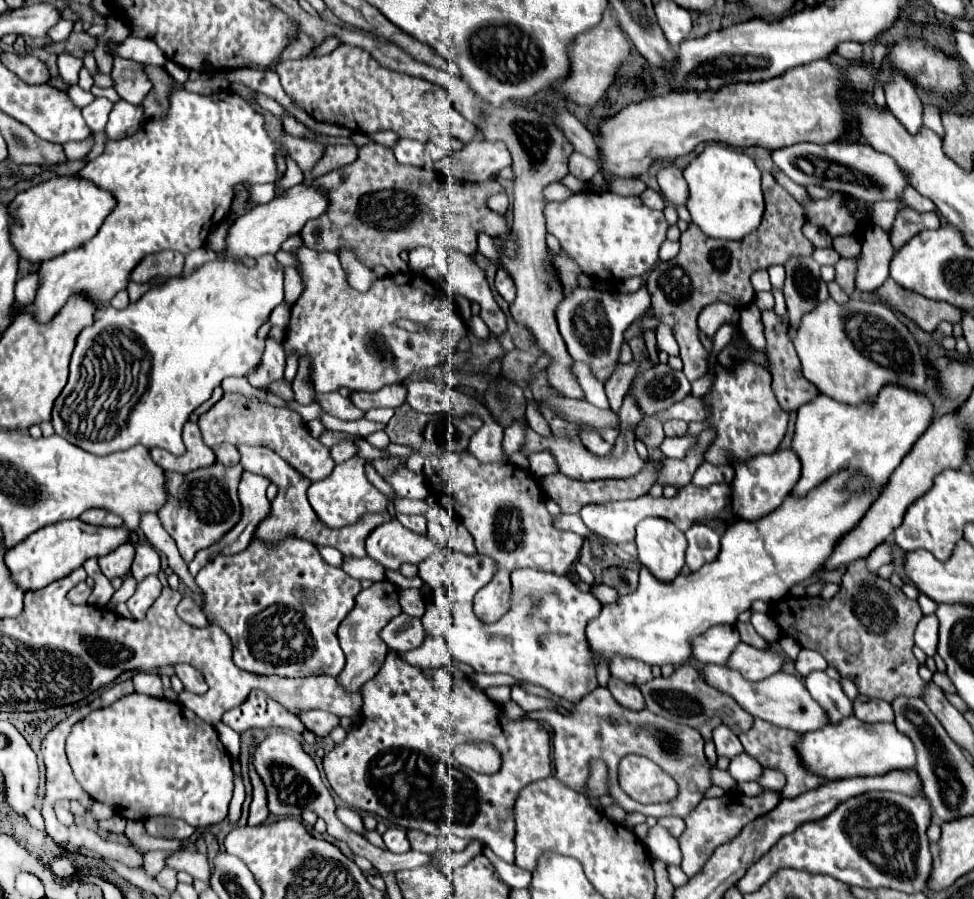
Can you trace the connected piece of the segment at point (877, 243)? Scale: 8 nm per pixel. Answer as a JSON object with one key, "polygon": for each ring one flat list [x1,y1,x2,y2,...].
{"polygon":[[870,225,862,235,862,251,856,267,856,289,874,291,888,277,888,265,894,249,888,241,888,233,878,225]]}

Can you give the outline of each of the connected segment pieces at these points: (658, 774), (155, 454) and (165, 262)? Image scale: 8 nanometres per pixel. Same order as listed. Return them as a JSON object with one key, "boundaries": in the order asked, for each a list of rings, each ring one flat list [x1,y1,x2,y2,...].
{"boundaries":[[[628,755,620,761,620,785,640,803,662,803,676,797,678,787,668,773,640,755]],[[188,421,184,425,184,445,186,453,180,457,168,453,166,449,150,449,150,455,164,471,174,471,174,473,190,473,200,467,210,467,216,461,214,451,202,441,198,423]],[[160,251,146,255,132,271,132,281,148,281,148,277,164,275,174,277,180,275,180,269,184,267,184,255,178,251]]]}

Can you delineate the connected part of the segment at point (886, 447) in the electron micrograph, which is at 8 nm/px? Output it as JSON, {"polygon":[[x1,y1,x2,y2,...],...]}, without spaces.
{"polygon":[[886,385,874,405,860,407,818,395,818,399,798,409,790,449,802,463,802,475,790,495,804,497,810,489,824,483,838,471,854,473,854,479,848,481,846,489,854,489,856,493,862,493,862,487,872,489,886,485,902,457,928,429,932,415,934,407,924,393,912,393,910,389,900,389,898,385]]}

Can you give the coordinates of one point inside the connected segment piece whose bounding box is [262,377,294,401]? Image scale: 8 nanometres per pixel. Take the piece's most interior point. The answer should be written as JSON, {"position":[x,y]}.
{"position":[282,388]}

